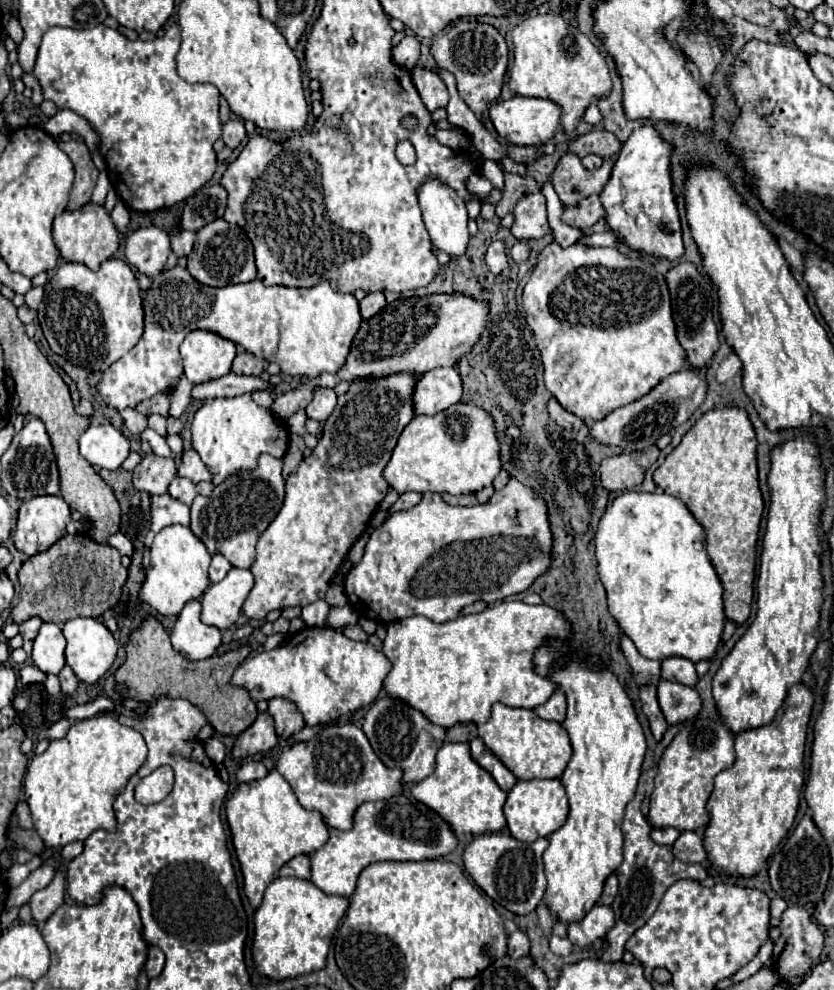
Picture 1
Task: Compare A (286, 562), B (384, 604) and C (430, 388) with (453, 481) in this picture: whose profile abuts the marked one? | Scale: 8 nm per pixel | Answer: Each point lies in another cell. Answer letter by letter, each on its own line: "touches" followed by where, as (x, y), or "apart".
A: touches (392, 451)
B: touches (432, 492)
C: touches (439, 412)

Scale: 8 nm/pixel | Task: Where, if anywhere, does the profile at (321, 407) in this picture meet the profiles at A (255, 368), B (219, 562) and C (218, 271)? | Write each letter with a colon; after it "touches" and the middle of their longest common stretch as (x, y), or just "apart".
A: apart
B: apart
C: apart

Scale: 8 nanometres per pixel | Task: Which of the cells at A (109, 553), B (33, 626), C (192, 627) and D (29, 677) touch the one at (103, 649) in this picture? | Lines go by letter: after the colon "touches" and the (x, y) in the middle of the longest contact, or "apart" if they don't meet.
A: touches (78, 617)
B: apart
C: apart
D: apart

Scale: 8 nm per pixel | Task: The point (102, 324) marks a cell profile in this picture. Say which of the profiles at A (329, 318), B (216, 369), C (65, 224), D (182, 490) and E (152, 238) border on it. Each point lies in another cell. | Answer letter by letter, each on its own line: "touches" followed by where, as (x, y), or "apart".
A: touches (139, 338)
B: apart
C: touches (86, 265)
D: apart
E: touches (130, 266)

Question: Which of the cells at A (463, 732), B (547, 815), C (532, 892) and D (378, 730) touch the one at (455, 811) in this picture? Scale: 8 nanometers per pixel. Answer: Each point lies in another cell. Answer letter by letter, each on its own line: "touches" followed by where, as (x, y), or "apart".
A: touches (456, 742)
B: touches (503, 812)
C: touches (488, 833)
D: touches (433, 770)

